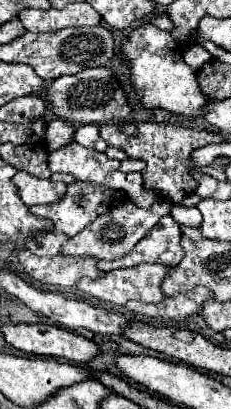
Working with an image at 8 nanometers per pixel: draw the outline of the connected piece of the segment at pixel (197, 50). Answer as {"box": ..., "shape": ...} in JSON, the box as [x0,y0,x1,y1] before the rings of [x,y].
{"box":[183,45,212,72],"shape":[[[193,45],[193,47],[190,47],[192,49],[186,50],[183,53],[183,60],[189,65],[195,72],[199,71],[201,67],[207,61],[210,61],[212,59],[211,55],[206,49],[203,49],[200,45]]]}

